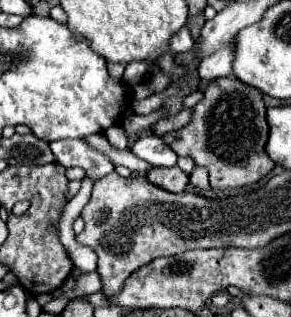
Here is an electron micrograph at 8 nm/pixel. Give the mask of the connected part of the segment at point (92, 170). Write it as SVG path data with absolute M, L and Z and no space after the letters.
M84 139L52 141L50 149L52 149L52 153L60 165L82 167L86 171L86 177L92 181L98 181L100 177L114 171L110 157L106 157L102 151L90 147Z

